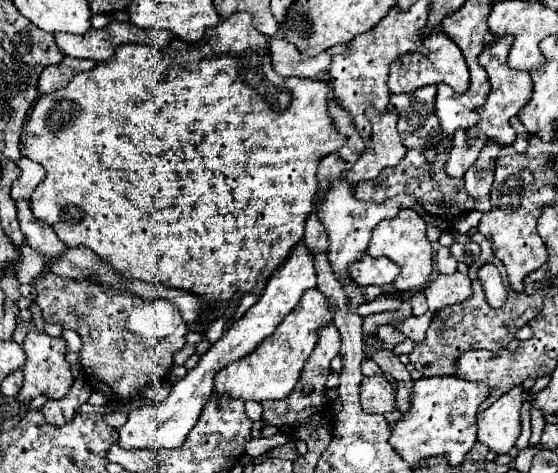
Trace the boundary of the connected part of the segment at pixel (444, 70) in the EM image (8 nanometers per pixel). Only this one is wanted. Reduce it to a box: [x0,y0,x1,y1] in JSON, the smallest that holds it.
[389,29,469,93]

